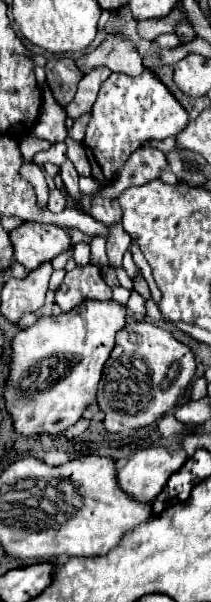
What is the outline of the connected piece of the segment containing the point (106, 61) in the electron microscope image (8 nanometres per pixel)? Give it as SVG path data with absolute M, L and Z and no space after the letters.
M110 32L96 50L82 54L76 64L82 68L82 72L90 72L96 66L108 66L112 72L138 74L144 68L134 42L118 32Z

